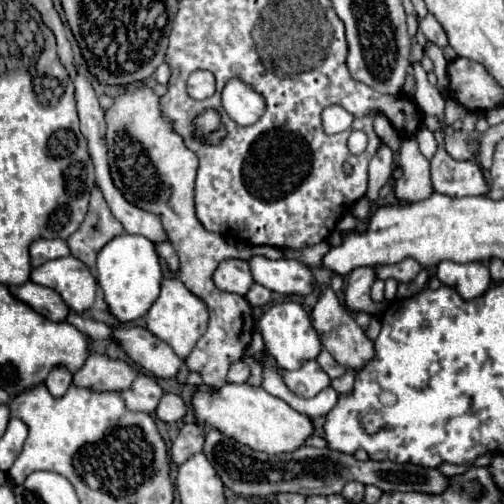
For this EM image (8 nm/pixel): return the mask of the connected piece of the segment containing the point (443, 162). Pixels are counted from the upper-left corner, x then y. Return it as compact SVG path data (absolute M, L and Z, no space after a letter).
M426 116L424 124L436 134L438 152L432 158L432 186L436 192L446 196L478 196L486 194L490 186L486 184L484 170L476 162L458 162L450 158L444 150L442 130L434 116Z

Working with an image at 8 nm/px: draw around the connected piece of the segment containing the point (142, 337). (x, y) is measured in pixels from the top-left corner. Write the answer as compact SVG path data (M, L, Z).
M138 326L114 328L114 334L118 334L118 342L122 342L126 354L156 378L170 380L178 374L182 358L178 358L166 342L150 334L150 330Z

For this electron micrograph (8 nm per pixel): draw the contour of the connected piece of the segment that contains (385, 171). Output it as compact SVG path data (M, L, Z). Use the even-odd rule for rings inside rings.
M382 142L376 156L370 160L370 170L368 170L370 180L368 180L366 196L372 200L372 204L376 204L378 200L378 190L390 180L392 164L394 164L394 152L386 142Z

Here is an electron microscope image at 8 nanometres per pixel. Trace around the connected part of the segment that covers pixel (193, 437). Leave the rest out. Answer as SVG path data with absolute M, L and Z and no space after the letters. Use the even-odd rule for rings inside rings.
M184 424L178 438L172 442L170 456L172 462L182 464L188 456L202 452L204 448L204 426L202 424Z

